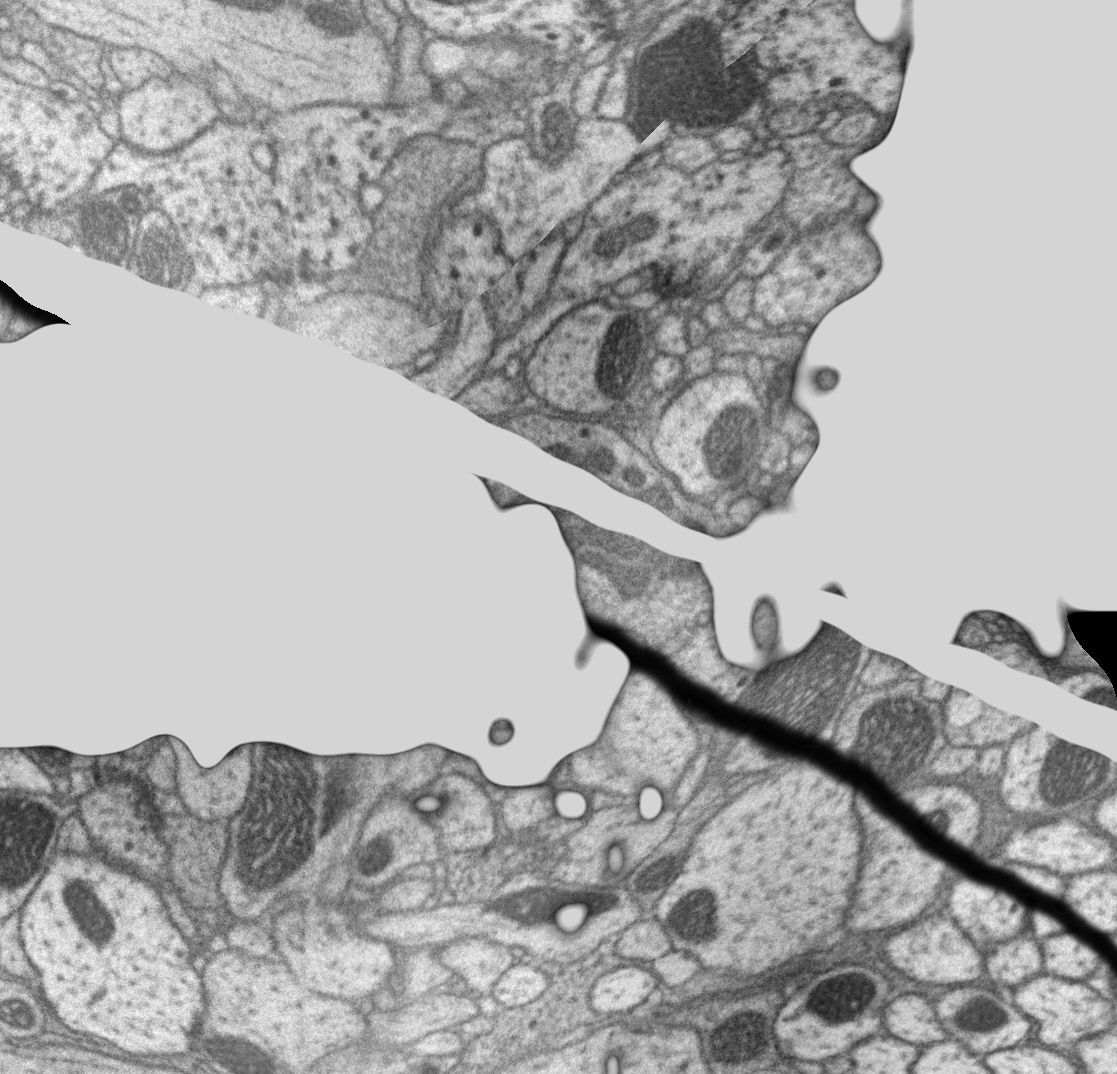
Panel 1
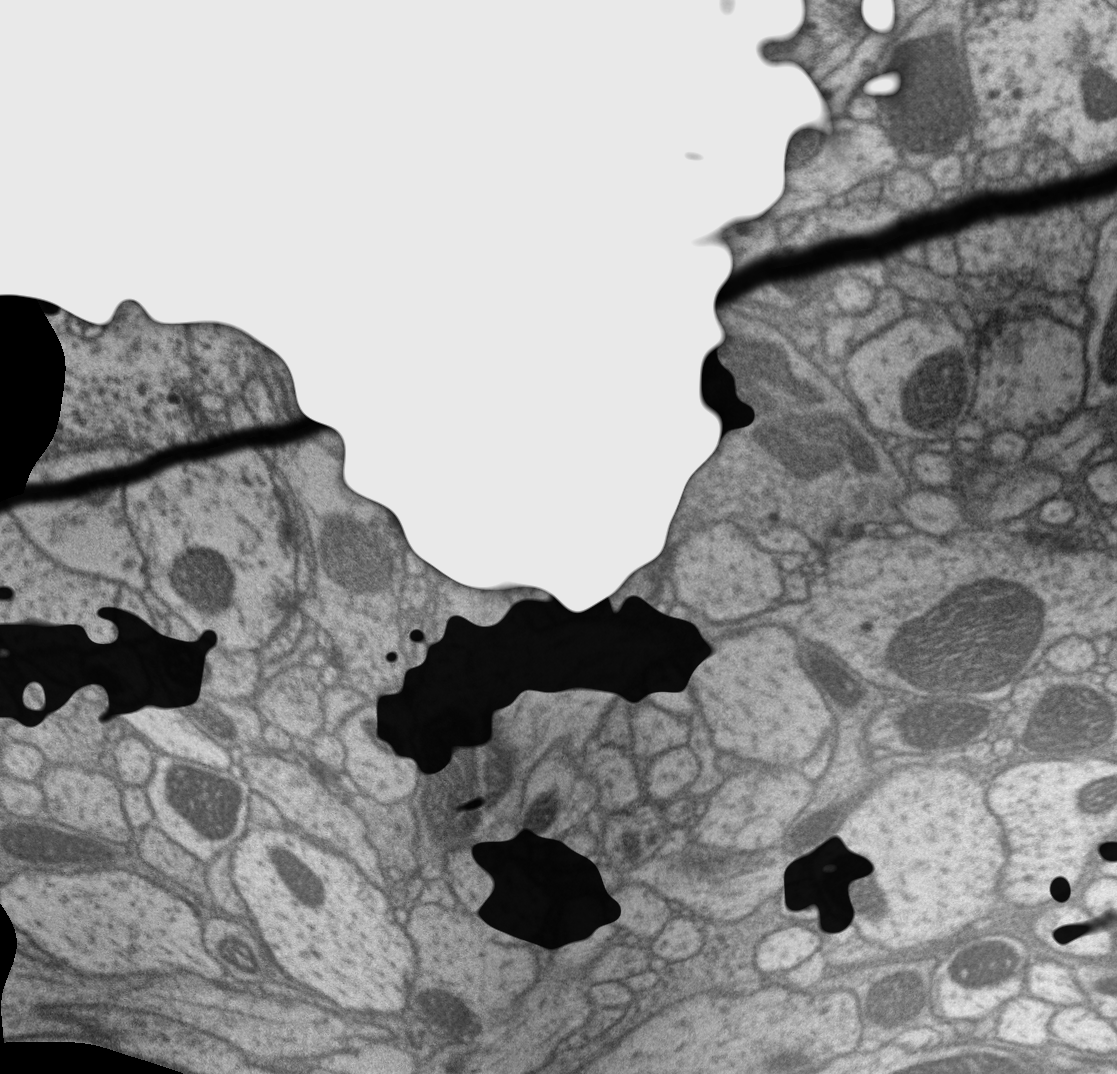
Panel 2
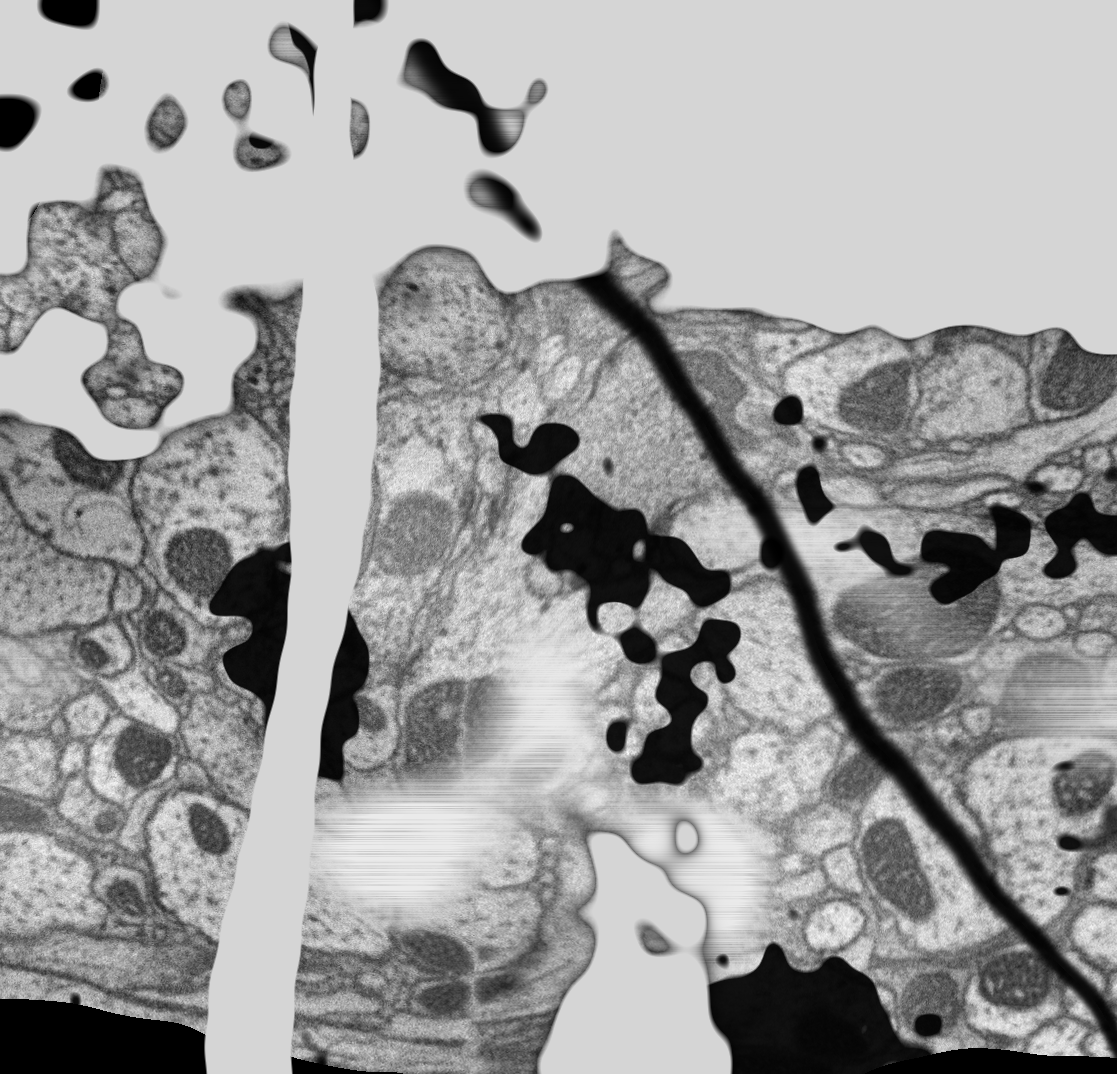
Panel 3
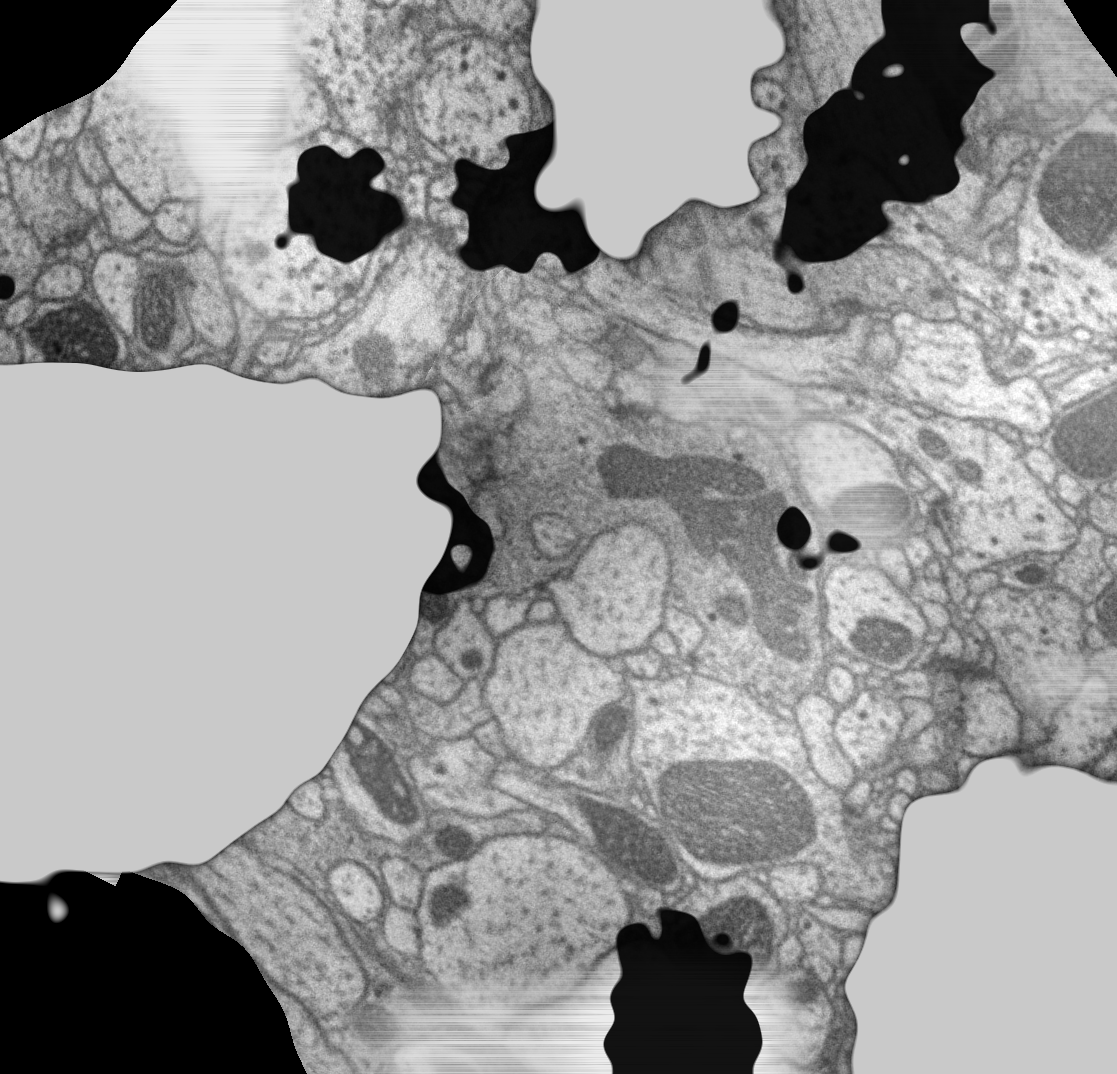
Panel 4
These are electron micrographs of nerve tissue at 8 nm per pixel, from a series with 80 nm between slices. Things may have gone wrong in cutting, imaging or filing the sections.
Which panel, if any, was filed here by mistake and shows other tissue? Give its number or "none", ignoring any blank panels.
none

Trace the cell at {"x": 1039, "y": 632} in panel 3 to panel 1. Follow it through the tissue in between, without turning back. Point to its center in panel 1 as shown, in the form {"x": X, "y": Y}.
{"x": 888, "y": 665}

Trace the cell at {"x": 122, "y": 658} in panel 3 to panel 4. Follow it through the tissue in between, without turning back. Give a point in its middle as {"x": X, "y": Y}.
{"x": 125, "y": 221}

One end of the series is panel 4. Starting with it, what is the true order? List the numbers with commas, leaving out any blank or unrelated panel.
4, 1, 2, 3

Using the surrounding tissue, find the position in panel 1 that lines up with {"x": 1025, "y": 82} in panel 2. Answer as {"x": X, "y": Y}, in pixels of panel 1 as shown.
{"x": 817, "y": 55}

